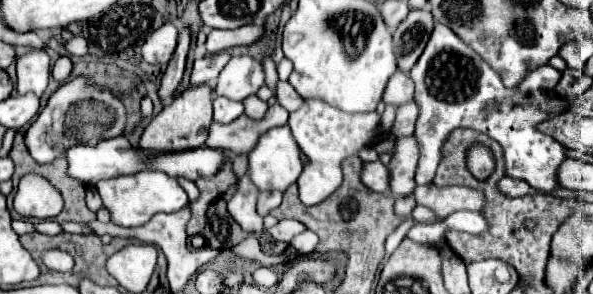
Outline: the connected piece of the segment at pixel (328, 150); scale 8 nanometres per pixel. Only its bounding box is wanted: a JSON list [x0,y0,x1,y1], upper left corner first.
[289,98,381,206]

